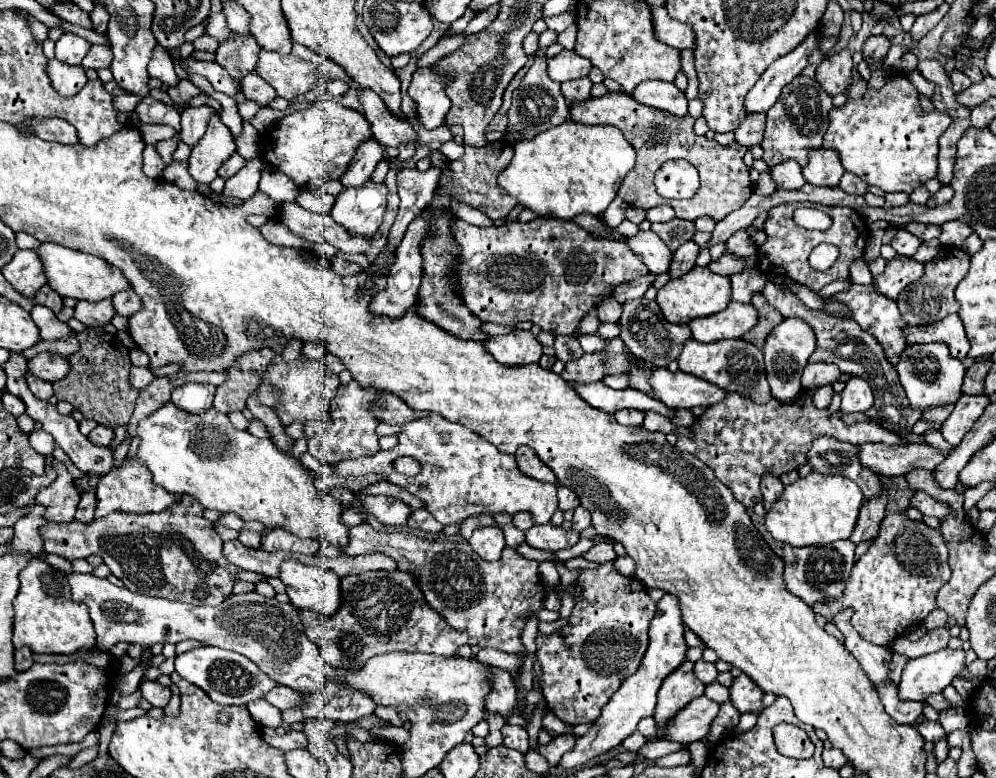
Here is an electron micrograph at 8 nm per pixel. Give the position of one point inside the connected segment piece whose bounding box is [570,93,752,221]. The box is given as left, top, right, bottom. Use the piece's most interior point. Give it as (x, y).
(657, 136)

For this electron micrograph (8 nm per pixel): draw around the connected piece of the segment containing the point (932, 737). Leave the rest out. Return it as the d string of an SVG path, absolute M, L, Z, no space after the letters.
M922 721L922 725L918 725L918 731L926 741L932 741L932 743L936 743L946 735L940 723L934 723L934 721Z

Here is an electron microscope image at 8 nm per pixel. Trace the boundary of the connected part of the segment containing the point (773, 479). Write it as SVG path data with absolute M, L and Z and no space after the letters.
M768 473L768 475L762 477L760 489L762 489L762 495L764 495L764 509L768 509L768 507L772 507L772 503L782 495L784 485L782 485L782 481L778 479L778 475Z

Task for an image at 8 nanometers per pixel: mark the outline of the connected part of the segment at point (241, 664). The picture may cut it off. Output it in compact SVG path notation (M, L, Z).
M198 647L188 653L176 655L176 671L182 679L206 691L208 697L220 705L248 705L250 701L264 697L278 685L274 679L264 675L248 657L220 647Z

